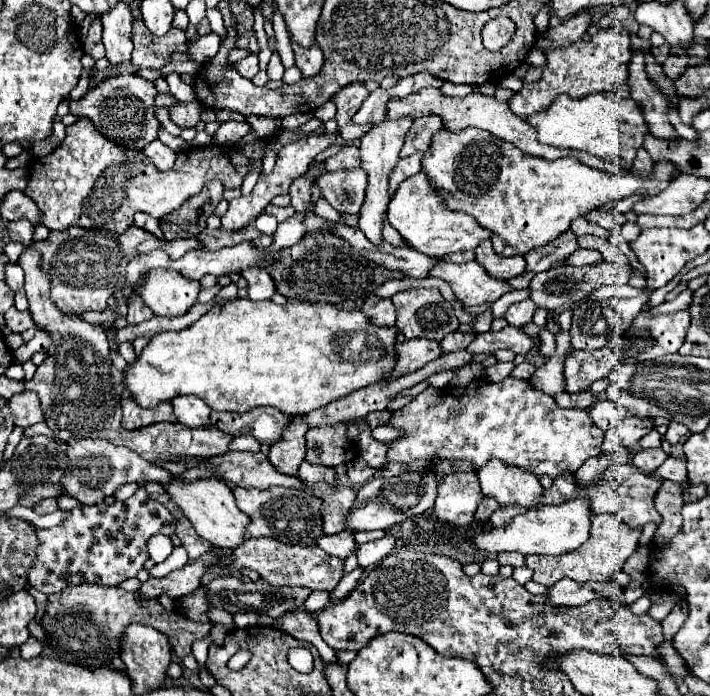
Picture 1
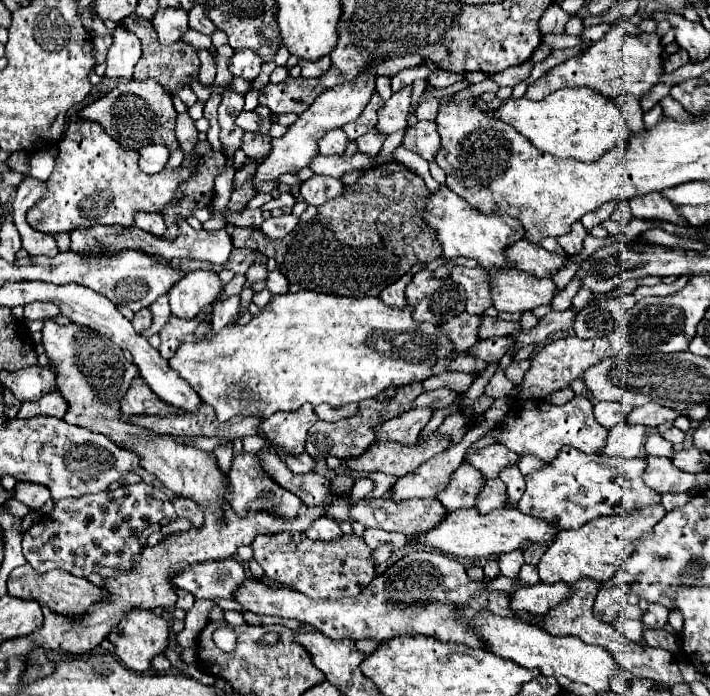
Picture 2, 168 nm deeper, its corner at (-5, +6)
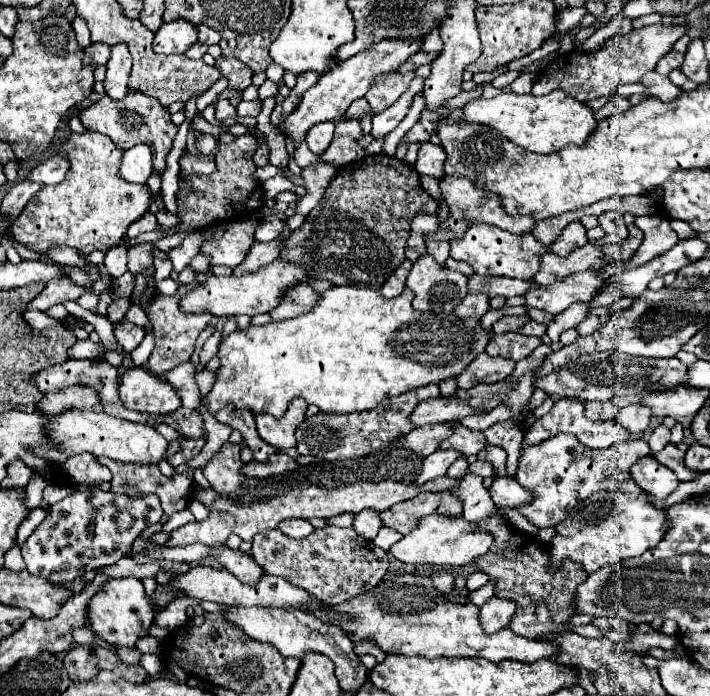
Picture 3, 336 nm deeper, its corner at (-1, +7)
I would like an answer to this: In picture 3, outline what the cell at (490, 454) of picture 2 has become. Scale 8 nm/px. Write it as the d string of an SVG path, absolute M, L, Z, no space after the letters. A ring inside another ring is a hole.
M459 425L459 429L455 429L455 433L447 441L443 441L443 445L441 445L441 449L461 451L463 457L477 455L483 447L487 447L487 439L483 437L483 433L465 429L463 425Z

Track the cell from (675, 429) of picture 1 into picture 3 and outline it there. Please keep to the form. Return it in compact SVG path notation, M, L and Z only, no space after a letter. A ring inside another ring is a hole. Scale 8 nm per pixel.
M659 425L659 427L653 431L653 435L649 437L649 447L651 447L651 451L655 453L655 451L659 451L661 447L665 447L665 445L669 443L669 437L671 437L671 431L669 431L665 425Z

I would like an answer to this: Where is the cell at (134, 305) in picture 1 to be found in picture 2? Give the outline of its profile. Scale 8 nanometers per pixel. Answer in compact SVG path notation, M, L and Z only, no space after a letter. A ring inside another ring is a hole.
M143 308L143 310L135 312L135 316L133 316L131 324L133 324L133 328L135 328L135 332L137 332L137 334L145 332L145 330L151 326L151 312L149 312L149 308Z

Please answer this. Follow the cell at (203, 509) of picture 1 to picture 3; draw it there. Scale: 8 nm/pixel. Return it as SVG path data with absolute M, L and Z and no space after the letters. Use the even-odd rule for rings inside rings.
M71 411L63 417L47 417L49 419L49 437L55 443L61 443L61 451L55 449L39 449L43 457L51 457L51 461L63 461L71 453L89 451L95 457L109 457L121 463L137 463L137 465L157 465L159 461L167 459L169 443L163 435L149 425L137 425L125 419L111 417L107 413L95 411Z

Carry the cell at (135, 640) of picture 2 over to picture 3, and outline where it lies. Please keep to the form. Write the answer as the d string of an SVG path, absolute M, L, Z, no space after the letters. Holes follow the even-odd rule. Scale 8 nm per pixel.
M133 577L109 579L107 585L89 603L89 623L93 633L113 647L135 649L135 643L141 637L149 635L149 627L153 625L153 619L155 619L155 611L145 595L143 583Z

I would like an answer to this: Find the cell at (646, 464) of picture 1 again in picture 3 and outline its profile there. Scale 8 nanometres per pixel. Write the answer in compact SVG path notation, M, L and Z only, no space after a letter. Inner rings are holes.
M643 457L641 461L637 461L631 467L631 477L643 491L651 493L657 499L669 497L679 485L679 479L675 477L675 473L659 465L653 457Z

